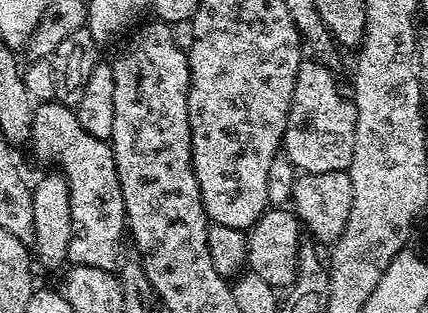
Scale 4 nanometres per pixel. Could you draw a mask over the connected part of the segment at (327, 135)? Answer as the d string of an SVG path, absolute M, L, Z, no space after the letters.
M304 59L296 74L291 108L282 149L292 165L302 173L348 171L354 154L354 130L357 110L352 99L339 94L330 67L314 59Z

